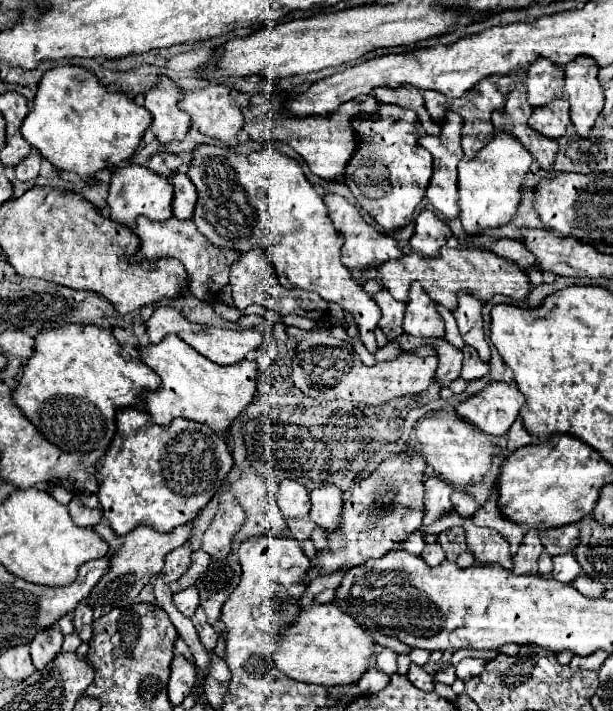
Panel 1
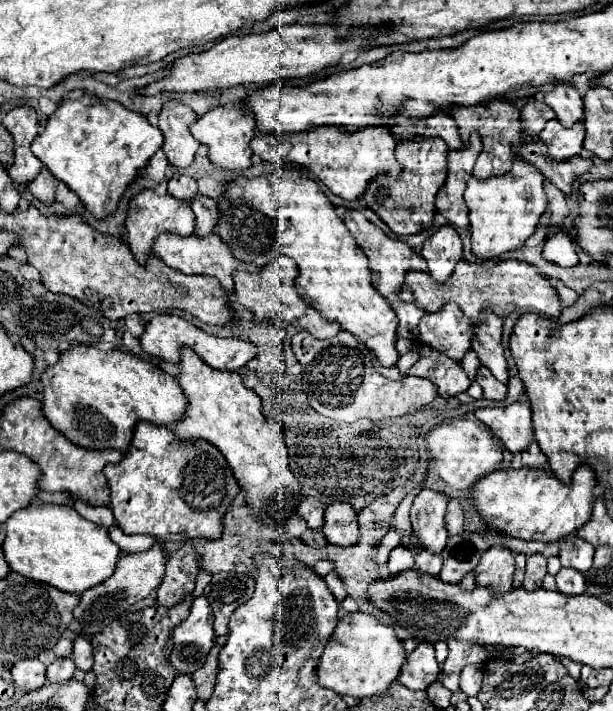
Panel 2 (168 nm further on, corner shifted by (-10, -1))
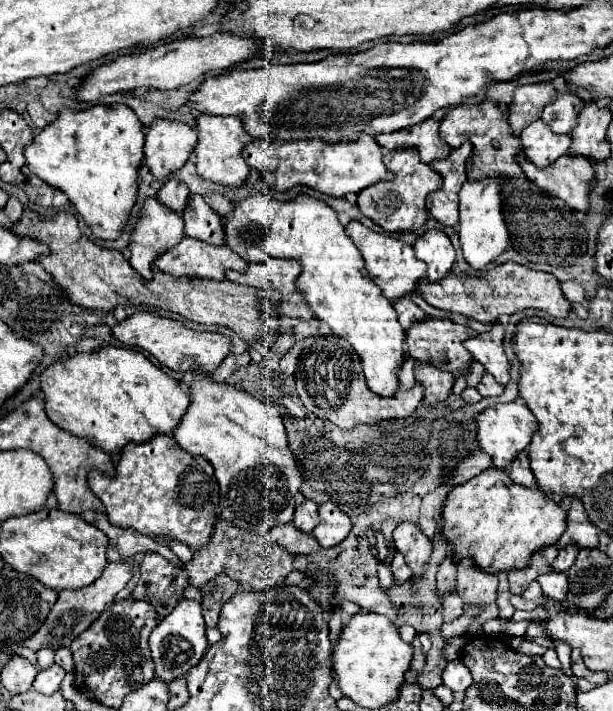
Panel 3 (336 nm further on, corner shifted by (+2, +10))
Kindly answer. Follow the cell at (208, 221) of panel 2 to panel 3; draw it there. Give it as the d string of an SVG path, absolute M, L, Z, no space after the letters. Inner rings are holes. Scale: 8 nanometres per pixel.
M200 194L190 196L182 218L186 222L186 236L204 240L210 244L222 244L224 242L224 230L220 224L220 216L204 202Z

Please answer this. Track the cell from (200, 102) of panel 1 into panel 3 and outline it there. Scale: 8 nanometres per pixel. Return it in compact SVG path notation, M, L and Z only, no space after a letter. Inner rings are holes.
M202 114L196 120L196 132L198 132L198 142L194 148L194 164L198 168L198 174L212 182L240 186L248 178L248 164L242 158L242 148L252 140L252 136L244 132L238 116Z

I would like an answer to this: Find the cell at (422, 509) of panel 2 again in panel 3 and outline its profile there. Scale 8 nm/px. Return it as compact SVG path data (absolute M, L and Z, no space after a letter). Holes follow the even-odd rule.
M400 522L392 534L394 546L406 556L412 568L412 578L418 578L432 554L432 540L420 530L416 522Z

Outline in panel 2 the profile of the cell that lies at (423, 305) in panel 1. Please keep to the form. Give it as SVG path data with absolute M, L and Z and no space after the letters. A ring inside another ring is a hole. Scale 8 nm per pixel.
M448 303L438 313L426 313L420 319L420 341L454 361L462 361L472 347L474 323L462 313L456 303Z

